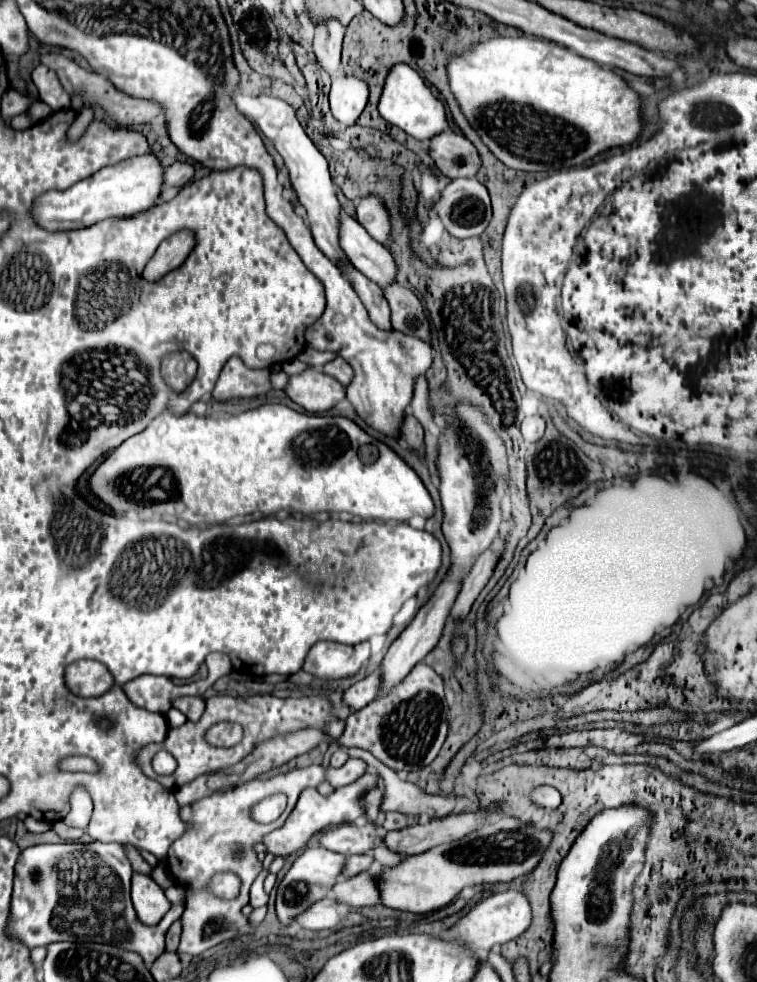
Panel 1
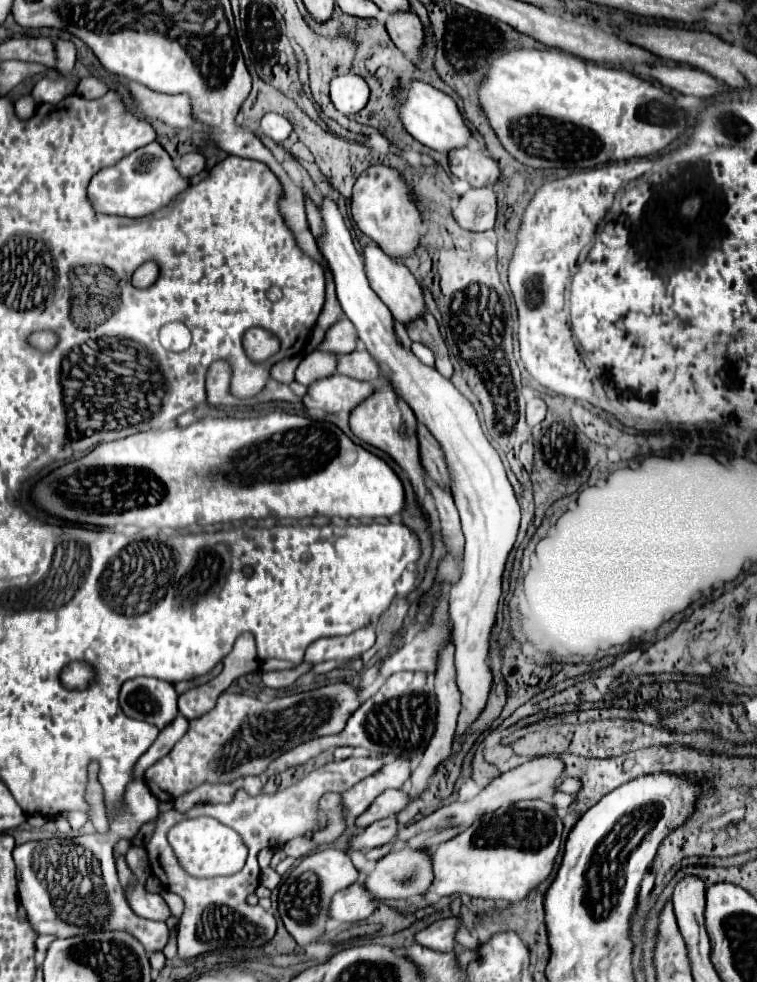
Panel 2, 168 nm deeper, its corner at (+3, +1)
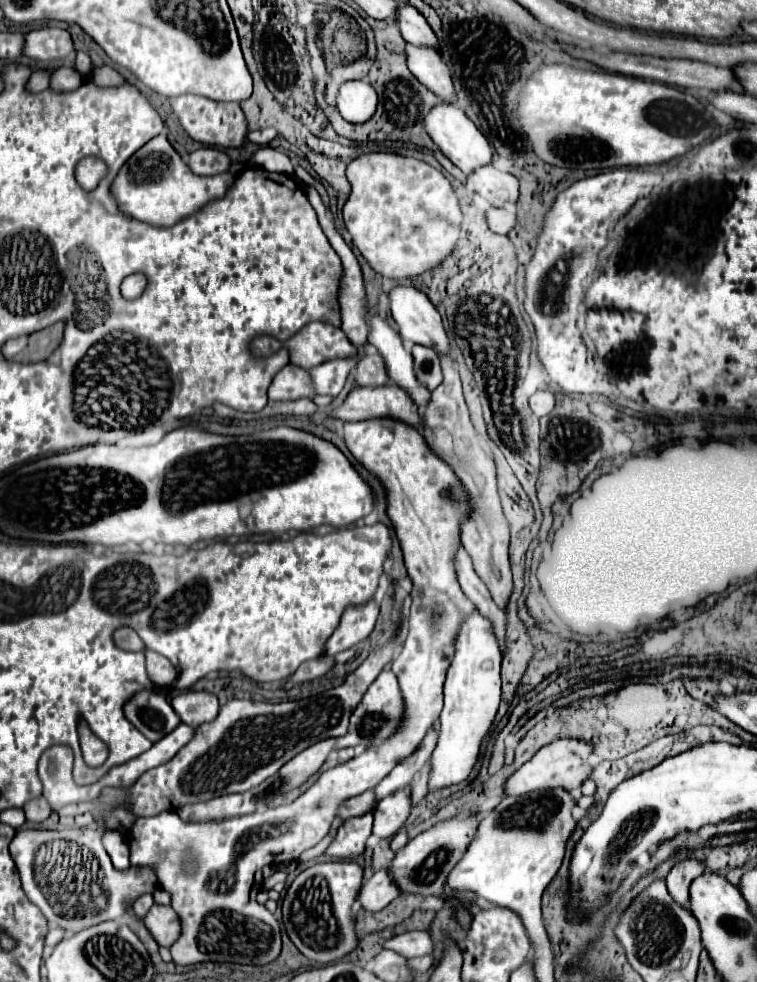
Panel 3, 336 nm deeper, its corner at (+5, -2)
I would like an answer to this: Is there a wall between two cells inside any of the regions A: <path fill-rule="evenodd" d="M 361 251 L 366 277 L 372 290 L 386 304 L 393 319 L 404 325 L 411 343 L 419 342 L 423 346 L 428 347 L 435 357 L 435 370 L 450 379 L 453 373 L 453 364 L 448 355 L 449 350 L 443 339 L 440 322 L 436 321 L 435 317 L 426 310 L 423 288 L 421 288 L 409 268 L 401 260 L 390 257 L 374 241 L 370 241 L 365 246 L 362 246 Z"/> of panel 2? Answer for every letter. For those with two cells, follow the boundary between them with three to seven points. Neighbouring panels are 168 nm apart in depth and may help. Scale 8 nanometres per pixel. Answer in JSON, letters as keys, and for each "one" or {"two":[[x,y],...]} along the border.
{"A":{"two":[[425,310],[416,317],[411,318],[404,325]]}}

